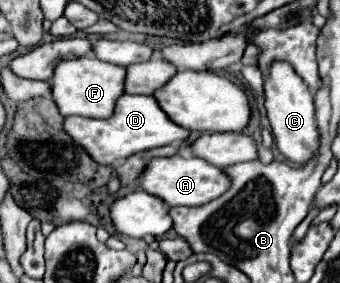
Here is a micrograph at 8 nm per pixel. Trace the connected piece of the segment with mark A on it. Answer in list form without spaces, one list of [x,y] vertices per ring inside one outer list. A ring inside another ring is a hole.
[[[171,156],[171,158],[153,158],[141,172],[137,186],[163,200],[167,206],[201,206],[221,196],[229,188],[229,178],[223,174],[221,168],[201,158]]]

